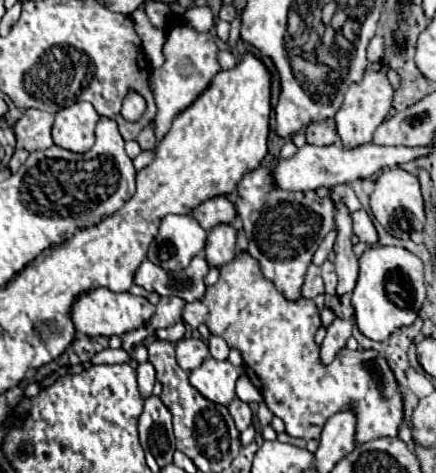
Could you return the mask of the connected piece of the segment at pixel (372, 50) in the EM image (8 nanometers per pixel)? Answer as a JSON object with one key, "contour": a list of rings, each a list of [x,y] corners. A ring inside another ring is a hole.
{"contour":[[[375,36],[369,42],[367,58],[369,58],[369,62],[381,62],[381,58],[383,58],[383,38],[381,36]]]}

